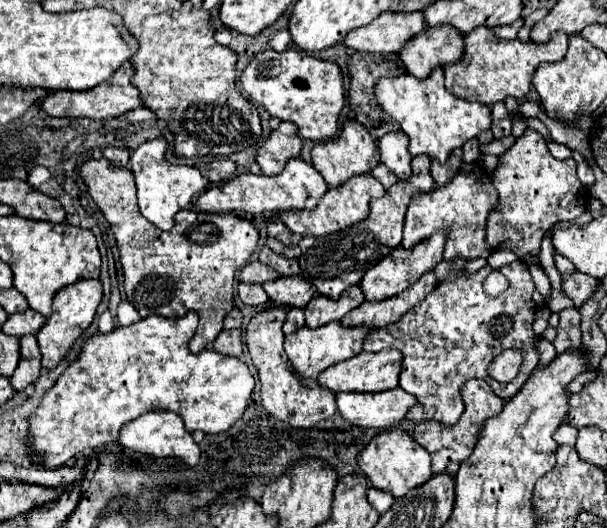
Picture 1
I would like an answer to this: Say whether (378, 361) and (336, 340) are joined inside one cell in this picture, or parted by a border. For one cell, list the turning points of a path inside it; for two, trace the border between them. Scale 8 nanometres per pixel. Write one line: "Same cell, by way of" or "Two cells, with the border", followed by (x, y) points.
Two cells, with the border (318, 379), (320, 372), (326, 370), (328, 366), (342, 362), (342, 360), (348, 360), (348, 358), (359, 354), (363, 349)

